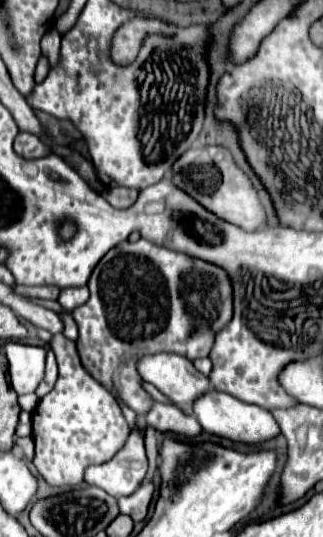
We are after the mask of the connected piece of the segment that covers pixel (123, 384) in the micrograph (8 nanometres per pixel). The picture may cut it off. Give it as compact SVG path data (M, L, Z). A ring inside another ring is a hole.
M142 238L138 242L120 242L108 250L108 254L96 264L88 280L88 288L88 302L72 310L72 316L78 324L76 348L82 366L118 402L124 402L138 416L146 416L146 412L152 408L152 396L142 388L142 376L136 370L138 360L156 352L172 352L188 360L206 358L212 348L214 332L224 328L224 324L228 324L232 318L232 286L222 268L188 254L156 246Z

